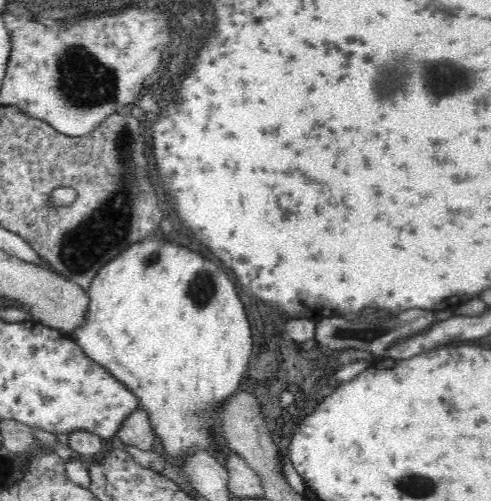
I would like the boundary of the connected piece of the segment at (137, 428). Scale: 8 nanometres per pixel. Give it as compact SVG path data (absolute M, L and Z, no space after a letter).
M141 408L133 411L125 421L118 436L125 446L138 447L144 450L153 450L155 435L150 425L149 413Z

